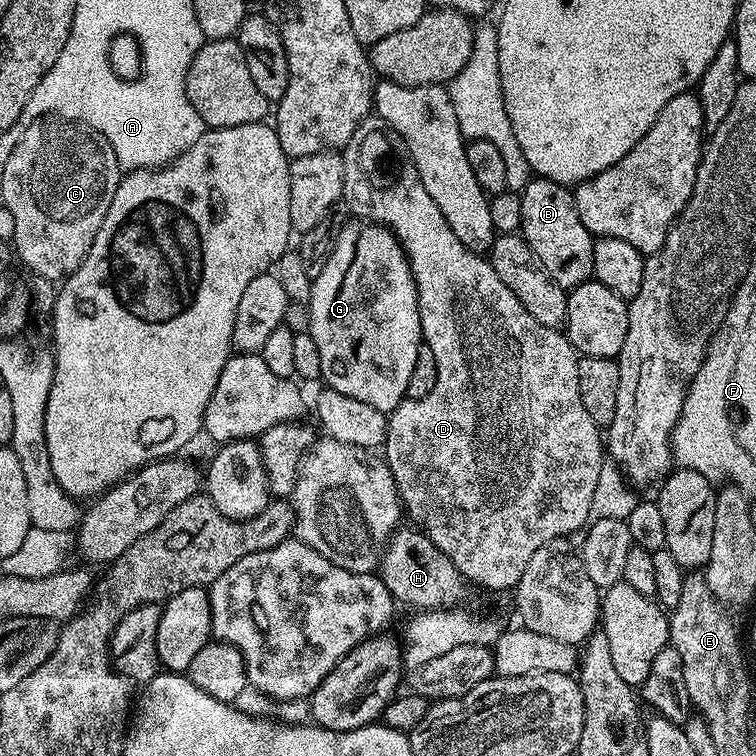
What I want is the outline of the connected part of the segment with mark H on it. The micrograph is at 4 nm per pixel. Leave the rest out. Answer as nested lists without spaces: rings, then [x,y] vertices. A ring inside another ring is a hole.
[[[397,527],[382,553],[378,564],[378,575],[384,581],[386,590],[390,590],[393,601],[409,604],[412,610],[423,608],[456,608],[465,603],[464,595],[470,591],[464,575],[429,542],[423,531],[415,527]]]

